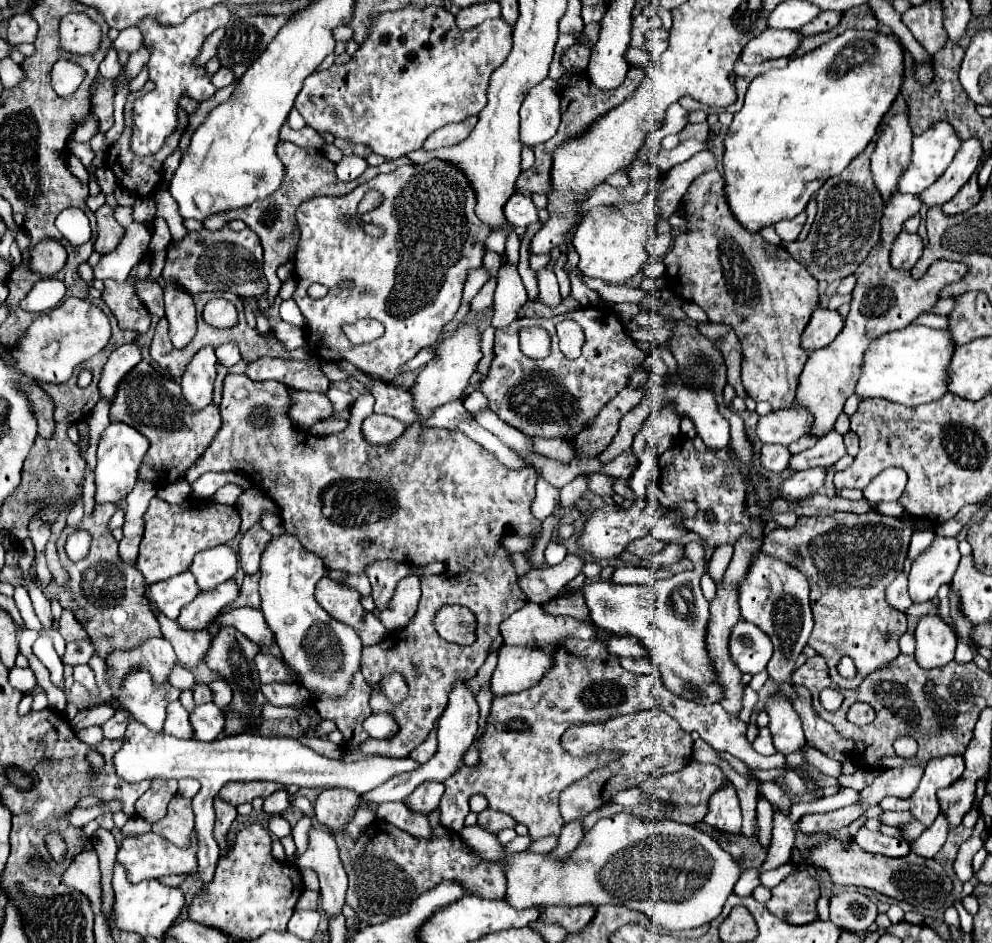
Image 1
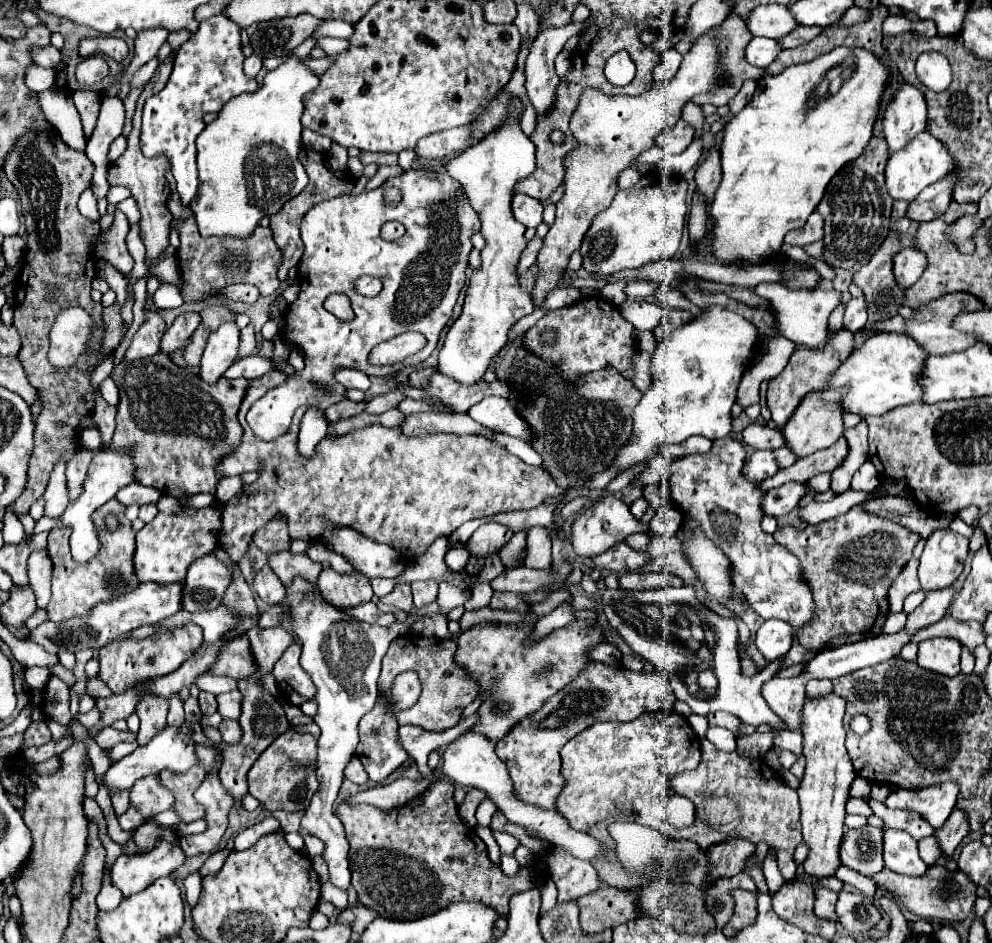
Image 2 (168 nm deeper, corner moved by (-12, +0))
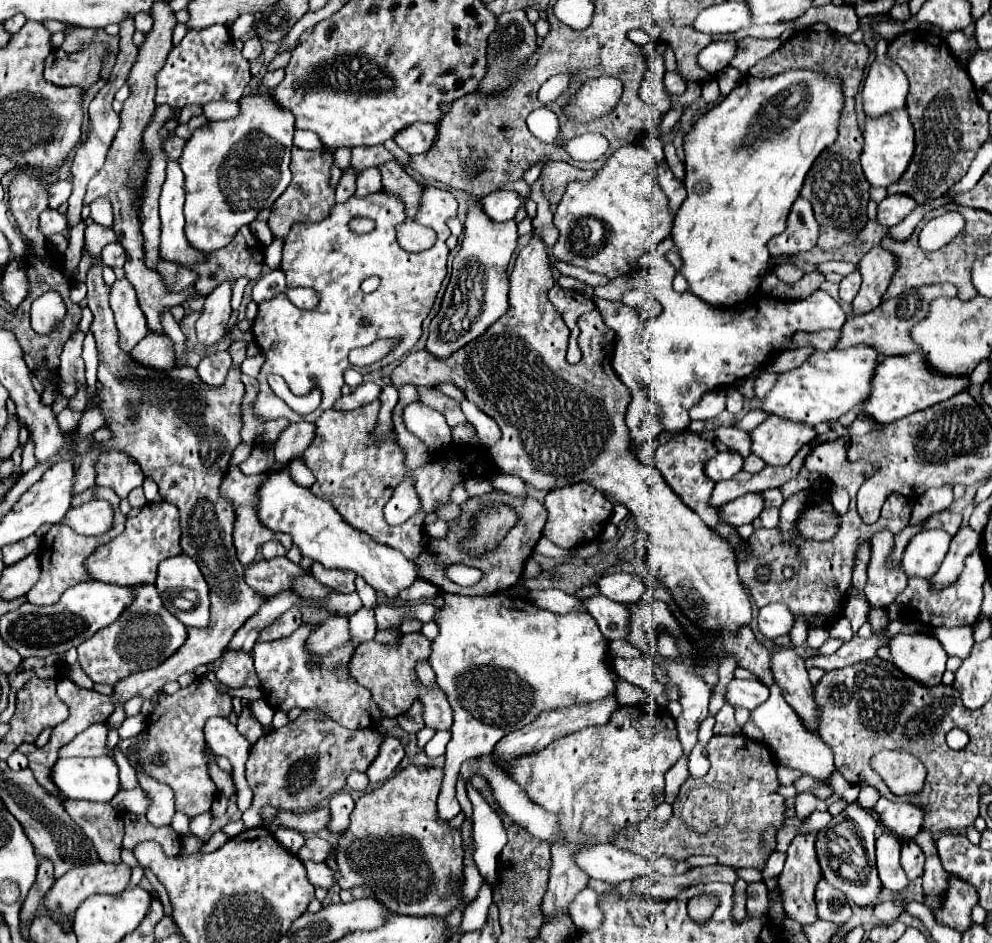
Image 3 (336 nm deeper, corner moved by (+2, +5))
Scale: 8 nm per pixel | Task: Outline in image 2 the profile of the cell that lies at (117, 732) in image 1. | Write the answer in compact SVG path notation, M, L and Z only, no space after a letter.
M107 727L107 729L99 731L99 735L95 737L95 741L99 743L101 749L111 749L113 745L117 745L117 743L121 743L121 741L131 743L131 741L135 741L135 739L137 739L135 733L131 733L131 731L117 731L117 729L113 729L113 727Z

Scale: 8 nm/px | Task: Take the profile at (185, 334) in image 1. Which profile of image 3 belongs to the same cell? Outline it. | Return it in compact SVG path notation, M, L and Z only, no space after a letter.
M149 332L129 354L141 366L149 366L153 370L173 370L175 356L173 356L173 342L165 334Z

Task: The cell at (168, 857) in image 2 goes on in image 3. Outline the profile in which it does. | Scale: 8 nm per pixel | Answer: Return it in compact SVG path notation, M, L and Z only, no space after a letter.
M97 862L97 864L85 864L85 866L77 866L73 870L69 870L67 874L63 874L61 878L55 880L55 884L51 886L51 890L45 894L45 910L49 912L51 918L59 918L59 916L71 916L77 906L89 898L91 894L119 894L127 888L129 884L129 866L127 864L105 864L105 862Z

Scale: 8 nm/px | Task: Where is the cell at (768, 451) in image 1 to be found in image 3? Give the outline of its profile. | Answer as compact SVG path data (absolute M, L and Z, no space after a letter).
M721 452L709 458L709 462L705 462L705 476L711 478L713 482L721 482L733 478L737 472L741 472L741 468L743 468L743 458L739 454Z

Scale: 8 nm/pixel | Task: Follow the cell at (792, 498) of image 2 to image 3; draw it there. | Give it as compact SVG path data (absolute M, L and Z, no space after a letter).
M745 494L721 506L721 522L739 528L743 524L751 524L763 508L763 498L759 494Z

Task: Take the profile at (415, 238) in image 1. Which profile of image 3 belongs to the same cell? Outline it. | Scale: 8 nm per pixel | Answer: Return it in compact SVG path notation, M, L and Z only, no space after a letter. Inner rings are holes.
M425 186L421 210L415 216L415 222L433 228L437 232L437 242L433 248L419 254L405 252L397 244L395 228L405 220L405 206L395 196L389 196L385 192L377 192L367 198L353 196L345 204L335 204L331 208L329 218L325 218L323 222L295 224L291 228L283 246L283 260L279 264L279 270L285 274L289 288L311 286L319 292L321 302L313 312L299 310L289 302L285 294L277 294L275 298L259 304L257 318L253 322L253 336L255 342L259 340L257 344L265 356L265 364L257 378L261 388L253 410L261 420L287 418L289 422L301 422L301 420L315 422L327 408L333 408L335 400L341 398L343 372L353 366L347 360L347 354L353 348L369 346L381 338L399 340L397 346L385 358L365 368L357 368L361 374L381 370L383 366L389 364L397 364L403 356L407 356L407 352L421 338L421 324L431 312L439 286L447 274L445 266L449 250L445 246L445 240L451 232L445 226L445 222L455 214L457 214L457 200L451 192L435 186ZM355 216L367 216L375 220L375 230L369 234L351 232L347 224ZM363 254L373 254L373 274L371 274L371 262L365 262ZM369 276L379 276L381 288L377 288L371 294L365 294L361 292L361 282ZM361 318L367 318L371 324L361 326L359 324ZM269 374L279 374L287 382L291 392L297 396L305 396L315 388L311 380L311 376L315 376L317 386L321 388L323 394L319 408L307 416L295 414L269 388L267 384Z

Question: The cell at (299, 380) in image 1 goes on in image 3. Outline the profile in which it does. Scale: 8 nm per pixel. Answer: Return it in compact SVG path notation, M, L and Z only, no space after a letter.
M211 352L201 360L197 374L205 384L221 386L225 382L229 366L231 366L231 356L227 352Z

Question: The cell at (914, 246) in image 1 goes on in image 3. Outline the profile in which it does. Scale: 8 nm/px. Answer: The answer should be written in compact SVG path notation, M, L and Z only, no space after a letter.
M875 246L871 252L863 256L859 262L859 272L863 276L861 290L857 292L855 300L851 302L853 316L867 314L867 310L873 310L881 304L881 298L891 282L891 276L895 272L897 262L889 250L883 250L881 246Z

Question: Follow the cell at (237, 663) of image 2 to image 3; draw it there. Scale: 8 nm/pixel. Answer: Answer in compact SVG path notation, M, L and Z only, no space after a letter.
M225 650L223 664L219 670L215 670L215 676L219 682L231 688L243 688L243 686L261 688L261 680L253 670L253 658L243 650Z

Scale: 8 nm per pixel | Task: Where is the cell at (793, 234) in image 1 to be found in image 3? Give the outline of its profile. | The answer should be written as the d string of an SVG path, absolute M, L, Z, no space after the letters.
M797 198L787 216L785 230L769 242L769 252L773 258L781 254L799 254L807 252L817 244L819 226L813 216L811 202Z

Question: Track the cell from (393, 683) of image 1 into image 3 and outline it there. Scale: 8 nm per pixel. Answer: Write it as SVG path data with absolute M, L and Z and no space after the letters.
M391 736L385 738L383 744L381 744L379 756L375 758L375 762L367 770L369 780L373 784L379 784L379 782L389 780L393 776L393 772L397 770L399 762L403 760L403 756L405 756L405 750L403 750L401 742L395 740L395 738L391 738Z

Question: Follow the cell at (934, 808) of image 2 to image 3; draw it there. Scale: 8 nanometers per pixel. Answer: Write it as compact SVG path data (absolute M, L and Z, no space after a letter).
M879 798L873 806L873 812L879 816L879 824L885 830L891 830L899 840L909 840L921 830L923 810L913 804L897 804L889 802L887 798Z

